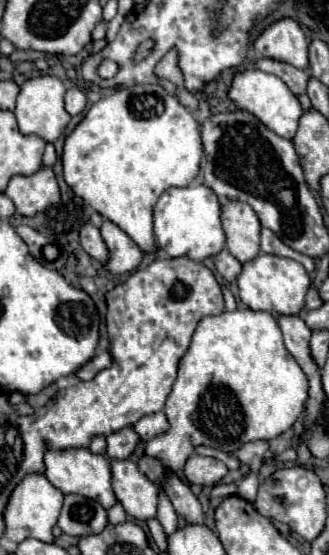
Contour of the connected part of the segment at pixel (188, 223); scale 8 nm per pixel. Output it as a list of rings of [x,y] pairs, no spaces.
[[[204,184],[168,188],[154,206],[154,238],[158,248],[172,258],[188,256],[190,260],[202,262],[210,256],[216,256],[226,244],[220,222],[220,202],[216,194]]]

